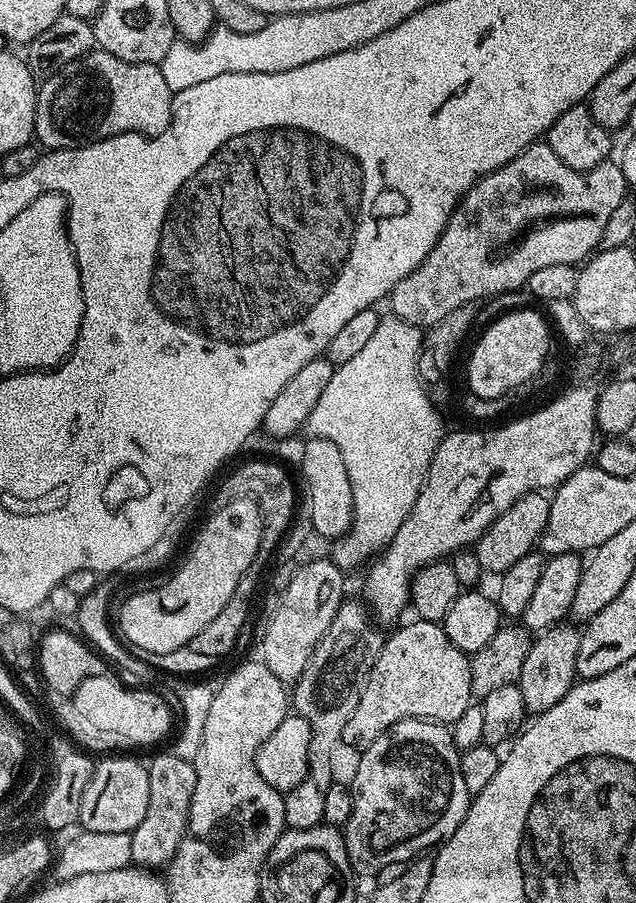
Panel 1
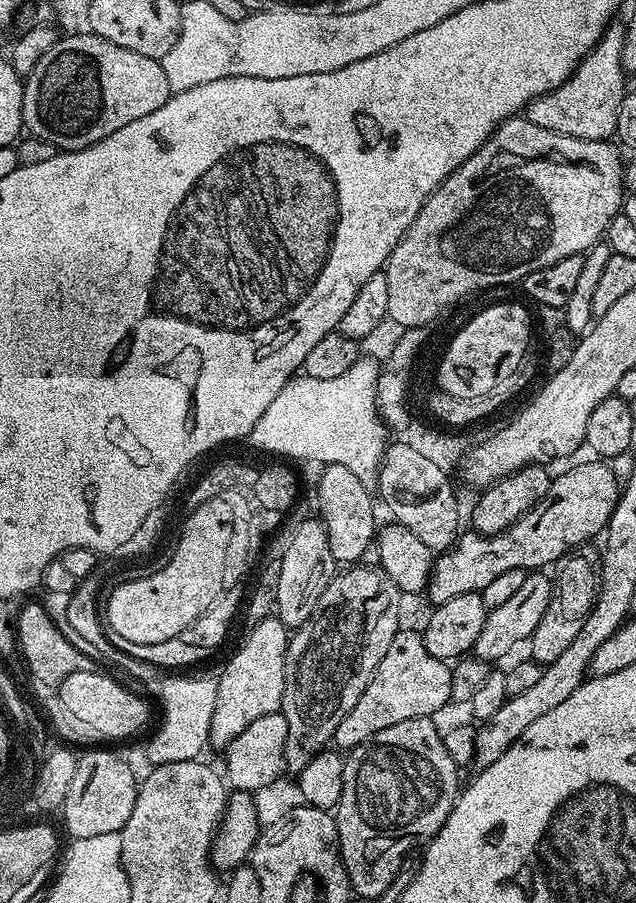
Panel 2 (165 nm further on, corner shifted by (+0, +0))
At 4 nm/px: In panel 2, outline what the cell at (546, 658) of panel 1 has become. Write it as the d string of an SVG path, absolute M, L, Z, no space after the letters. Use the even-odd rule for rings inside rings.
M572 554L559 561L558 567L555 569L557 572L556 576L554 575L550 606L546 606L546 614L542 614L542 622L538 622L538 630L534 630L530 641L531 659L538 664L546 665L554 662L554 658L559 658L565 652L566 646L570 646L570 642L574 642L578 630L582 630L582 622L586 622L596 601L597 569L590 561L583 560L582 557L576 555L580 554Z

